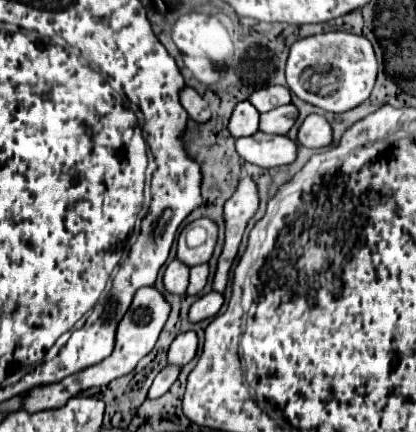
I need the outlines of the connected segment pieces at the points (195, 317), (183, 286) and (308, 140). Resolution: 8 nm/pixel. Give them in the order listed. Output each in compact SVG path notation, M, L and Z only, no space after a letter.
M211 290L209 294L201 296L189 310L189 316L191 316L191 322L201 322L205 318L213 318L219 308L223 306L223 294L221 292L215 292Z
M173 260L167 270L165 270L165 276L163 276L163 282L165 282L165 288L173 294L185 294L187 292L187 284L189 284L189 266L183 264L181 260Z
M311 114L299 128L299 142L307 148L325 148L333 144L333 130L325 116Z

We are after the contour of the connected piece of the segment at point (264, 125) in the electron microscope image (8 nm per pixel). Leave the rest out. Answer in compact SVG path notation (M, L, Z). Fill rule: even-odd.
M293 104L279 106L275 110L269 110L269 112L261 114L259 130L265 132L265 134L287 134L293 128L297 116L299 116L299 112Z

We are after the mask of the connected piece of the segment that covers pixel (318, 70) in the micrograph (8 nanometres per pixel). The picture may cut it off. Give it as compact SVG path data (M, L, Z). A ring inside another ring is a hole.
M325 32L301 38L291 46L287 60L287 86L301 100L323 108L325 112L337 114L363 104L371 96L377 72L379 64L373 46L365 36L349 32Z

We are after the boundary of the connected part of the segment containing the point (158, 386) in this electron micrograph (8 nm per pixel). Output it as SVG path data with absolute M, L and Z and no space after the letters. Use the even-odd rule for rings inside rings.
M175 364L165 366L165 368L157 374L157 378L155 378L155 382L153 382L151 390L149 390L149 398L159 398L159 396L163 396L163 394L171 388L171 384L177 380L179 372L181 372L181 366L175 366Z

